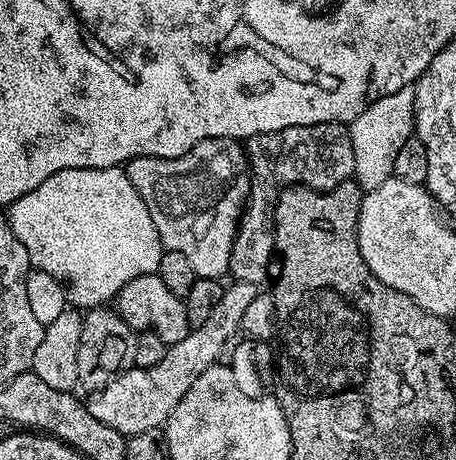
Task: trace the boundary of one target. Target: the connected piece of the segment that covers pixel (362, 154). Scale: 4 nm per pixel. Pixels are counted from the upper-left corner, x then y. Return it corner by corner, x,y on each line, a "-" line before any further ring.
414,87
397,90
397,94
377,98
364,112
350,121
353,158
355,159
354,181
364,192
377,190
381,182
392,179
393,162
405,142
412,139
415,131
415,90

